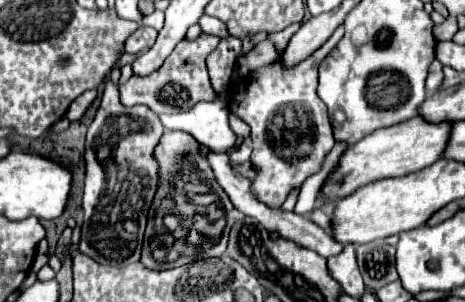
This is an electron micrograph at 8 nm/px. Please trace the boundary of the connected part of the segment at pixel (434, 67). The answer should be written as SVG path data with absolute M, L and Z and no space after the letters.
M433 60L431 62L431 68L429 68L429 76L427 76L427 96L433 96L439 86L441 86L441 80L443 80L443 72L441 72L441 62L439 60Z

